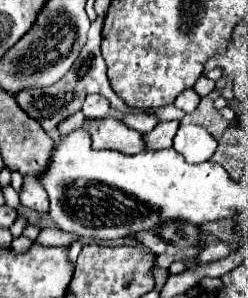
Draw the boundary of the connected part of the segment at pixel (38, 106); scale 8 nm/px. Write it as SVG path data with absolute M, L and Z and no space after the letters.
M98 16L92 26L90 26L90 32L88 32L88 42L84 46L84 50L80 52L80 56L76 58L72 70L56 84L44 88L44 90L24 90L24 94L16 94L16 102L20 104L20 108L34 120L38 120L42 124L42 128L46 132L54 132L58 128L60 122L64 122L68 116L76 114L82 104L84 104L84 98L92 92L98 92L102 96L106 96L110 102L112 102L112 108L116 112L122 112L124 116L126 114L134 114L134 108L126 106L116 94L114 90L110 88L110 82L106 78L106 64L104 64L104 58L100 54L100 30L102 30L102 18Z

